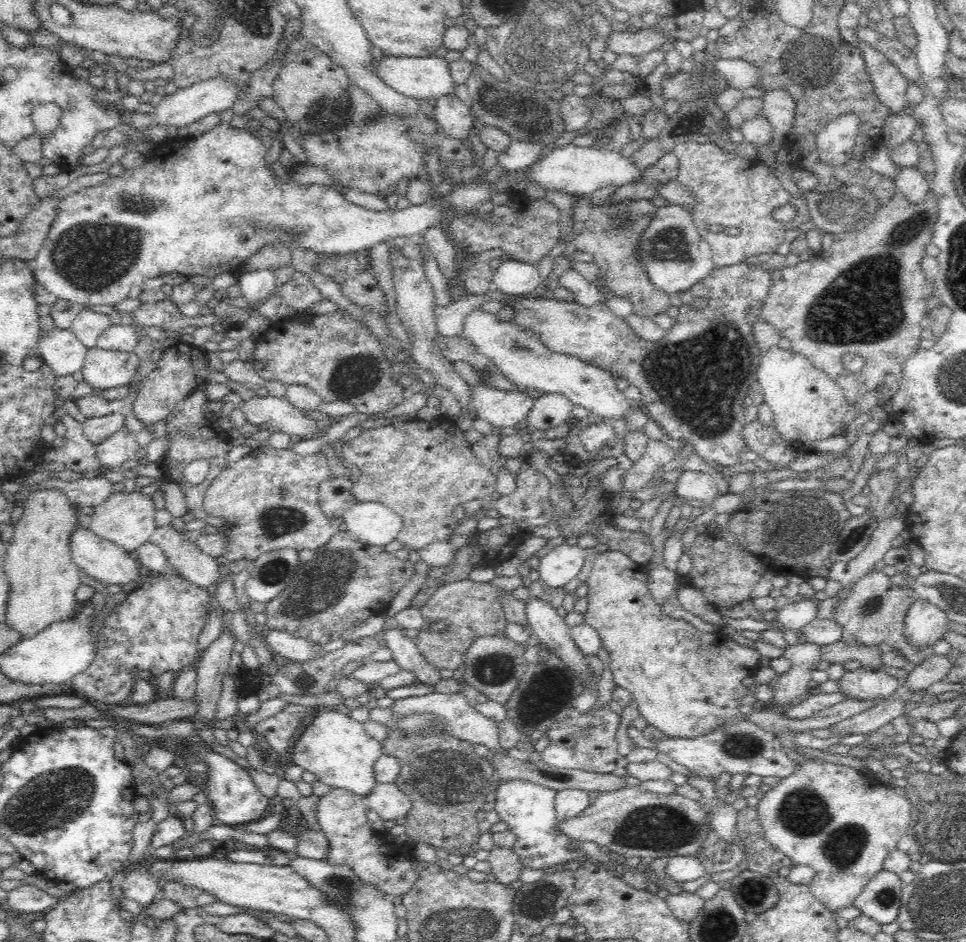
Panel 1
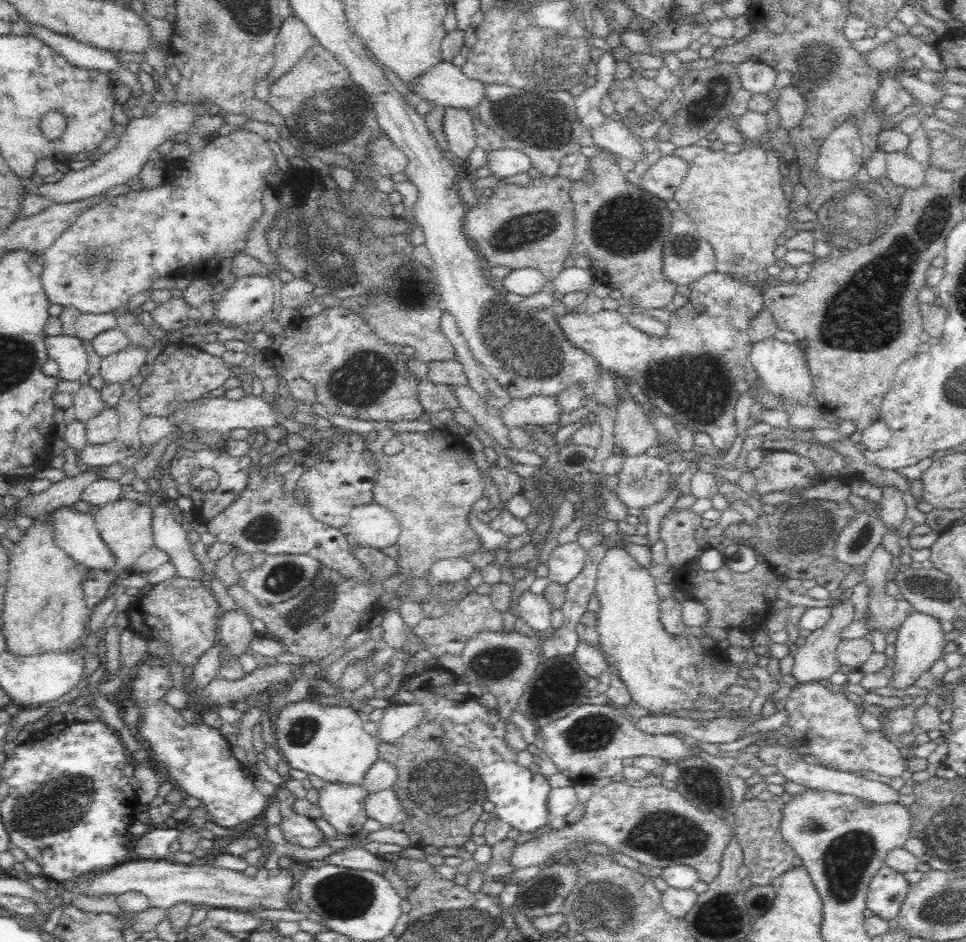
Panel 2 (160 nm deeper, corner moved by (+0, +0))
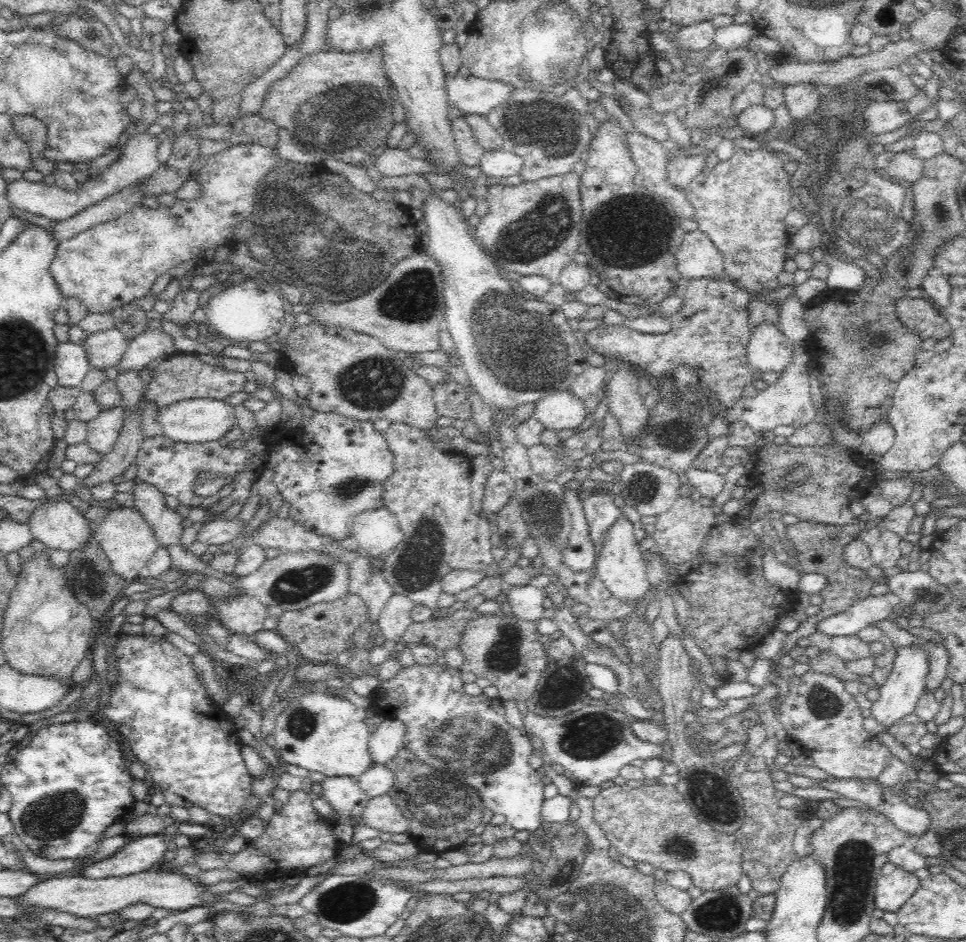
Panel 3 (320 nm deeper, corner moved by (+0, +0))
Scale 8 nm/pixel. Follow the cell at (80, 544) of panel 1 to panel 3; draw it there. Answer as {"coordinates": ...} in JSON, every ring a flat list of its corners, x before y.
{"coordinates":[[46,499,34,508,29,525,35,540,52,550,78,550,91,534,91,524,67,501]]}

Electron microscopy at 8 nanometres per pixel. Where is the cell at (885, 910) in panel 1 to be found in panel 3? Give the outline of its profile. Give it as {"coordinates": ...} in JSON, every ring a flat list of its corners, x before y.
{"coordinates":[[887,862,882,868,876,888,876,909,896,913,914,894,920,890,921,880]]}

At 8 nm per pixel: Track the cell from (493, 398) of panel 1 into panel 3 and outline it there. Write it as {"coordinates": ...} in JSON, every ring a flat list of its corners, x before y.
{"coordinates":[[572,391,554,392,538,401,534,417,540,420,547,430,582,430,587,426,588,411,585,399,572,395]]}

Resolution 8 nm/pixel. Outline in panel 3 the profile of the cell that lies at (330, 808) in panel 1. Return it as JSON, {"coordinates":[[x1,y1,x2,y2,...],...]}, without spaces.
{"coordinates":[[333,776,321,782,324,800,332,804,332,808,342,816,352,816,361,822,362,812,368,804,369,798,358,784,357,777]]}

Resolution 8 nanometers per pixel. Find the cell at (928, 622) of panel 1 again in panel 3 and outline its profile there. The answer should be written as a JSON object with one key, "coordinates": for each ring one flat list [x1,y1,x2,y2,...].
{"coordinates":[[914,647,897,648,896,666,884,686,878,690,880,693,877,701,873,702,870,714,876,719,880,726,889,730,891,726,897,724,905,716,915,712,915,708,922,690,925,689,925,680,928,675,928,657,926,651,914,649]]}

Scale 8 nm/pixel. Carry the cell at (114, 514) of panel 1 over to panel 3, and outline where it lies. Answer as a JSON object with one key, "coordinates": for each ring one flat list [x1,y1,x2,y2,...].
{"coordinates":[[119,507,108,514,96,524,94,537,98,541,102,552,110,561,111,569,116,576,129,584,137,581,142,568,148,564,153,554,161,547,154,535,154,530,148,522,134,508]]}

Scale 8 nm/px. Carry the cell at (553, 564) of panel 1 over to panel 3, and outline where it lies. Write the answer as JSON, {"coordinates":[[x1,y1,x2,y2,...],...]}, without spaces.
{"coordinates":[[563,487,565,503,572,514,572,534,567,547,563,550,563,561,574,571,588,571,596,564,598,552,590,539,588,520,583,514,580,496,574,491]]}

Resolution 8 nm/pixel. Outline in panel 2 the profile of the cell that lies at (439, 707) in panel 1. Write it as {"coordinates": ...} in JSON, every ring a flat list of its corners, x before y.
{"coordinates":[[390,703,378,722,376,742,378,746,396,744,409,730,416,728,422,720,424,709,420,704,400,705]]}

